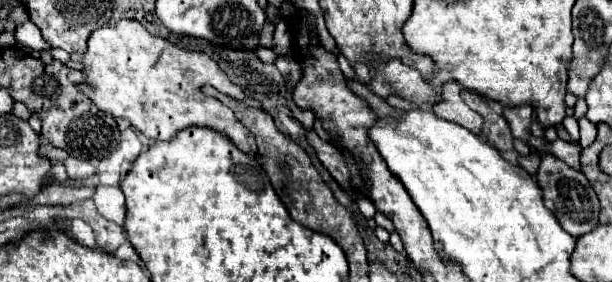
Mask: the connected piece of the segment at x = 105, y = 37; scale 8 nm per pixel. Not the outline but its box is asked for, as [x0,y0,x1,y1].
[78,20,262,156]

